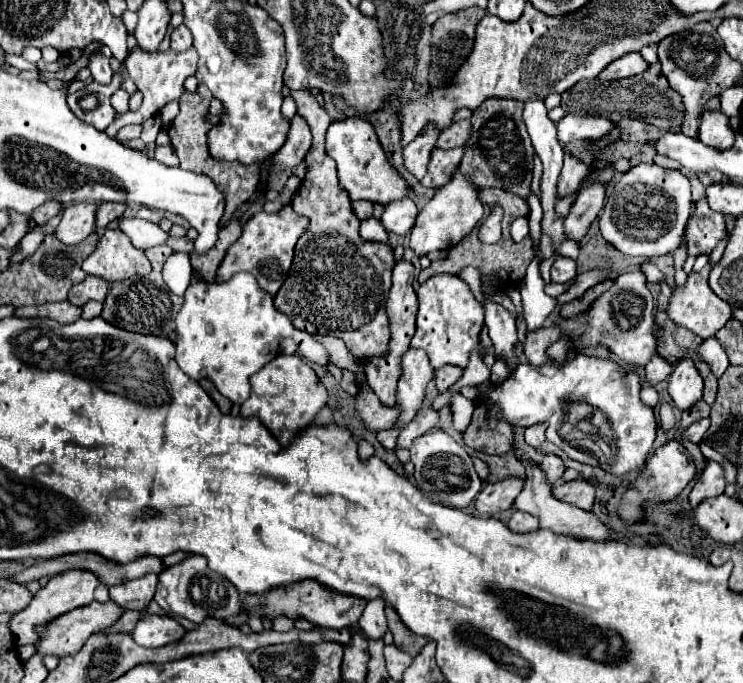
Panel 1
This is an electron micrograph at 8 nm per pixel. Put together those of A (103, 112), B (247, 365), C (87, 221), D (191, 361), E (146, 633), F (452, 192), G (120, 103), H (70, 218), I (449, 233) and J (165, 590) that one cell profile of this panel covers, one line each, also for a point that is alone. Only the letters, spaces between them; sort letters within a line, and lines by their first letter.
A
B D
C H
E
F I
G
J

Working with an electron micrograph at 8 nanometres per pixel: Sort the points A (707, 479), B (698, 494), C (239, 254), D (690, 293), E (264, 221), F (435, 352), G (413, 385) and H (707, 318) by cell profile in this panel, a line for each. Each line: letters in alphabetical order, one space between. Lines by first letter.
A B
C E
D H
F
G

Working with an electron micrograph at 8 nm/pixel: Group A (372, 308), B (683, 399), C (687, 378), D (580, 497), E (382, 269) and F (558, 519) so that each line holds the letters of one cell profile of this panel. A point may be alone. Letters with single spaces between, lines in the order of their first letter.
A E
B C
D
F

